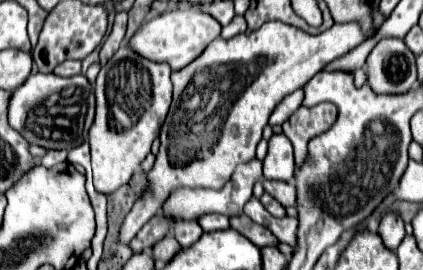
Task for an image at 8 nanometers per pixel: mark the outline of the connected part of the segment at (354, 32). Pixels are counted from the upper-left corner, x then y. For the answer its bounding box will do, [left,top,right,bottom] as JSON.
[120,22,366,242]

